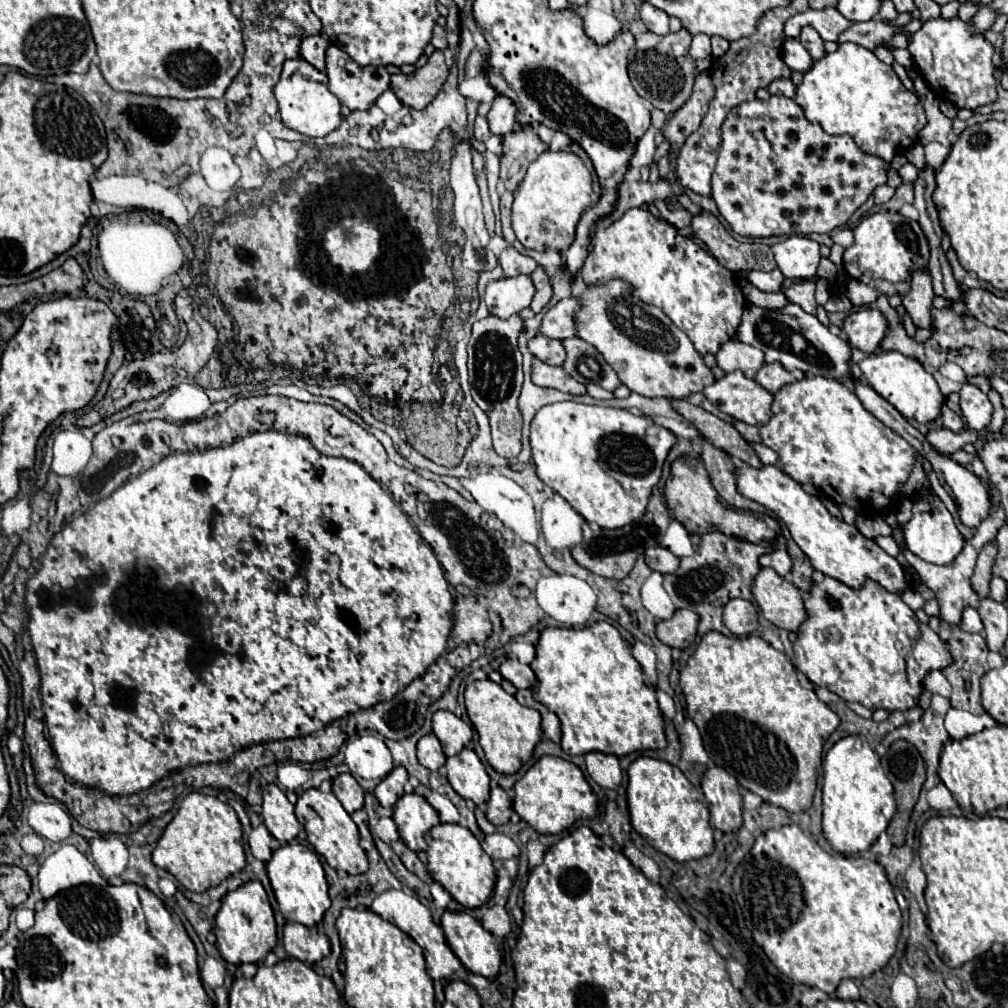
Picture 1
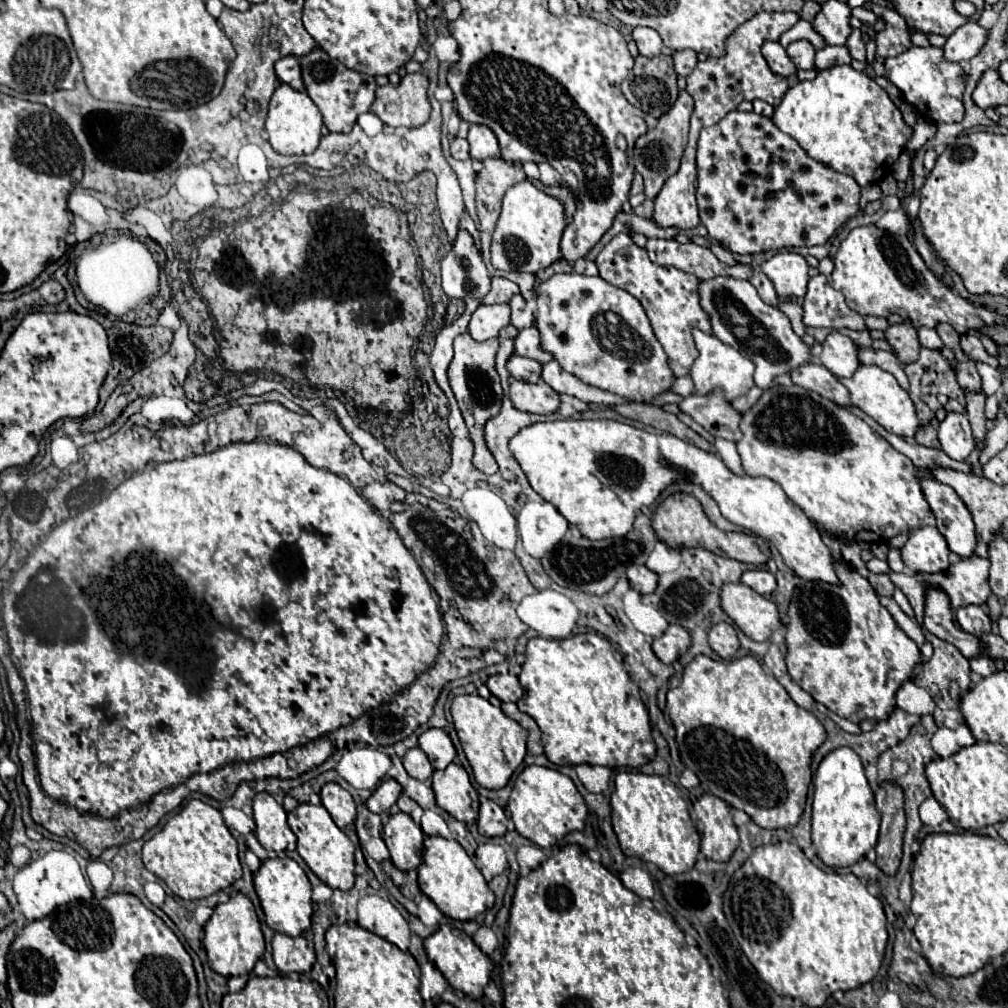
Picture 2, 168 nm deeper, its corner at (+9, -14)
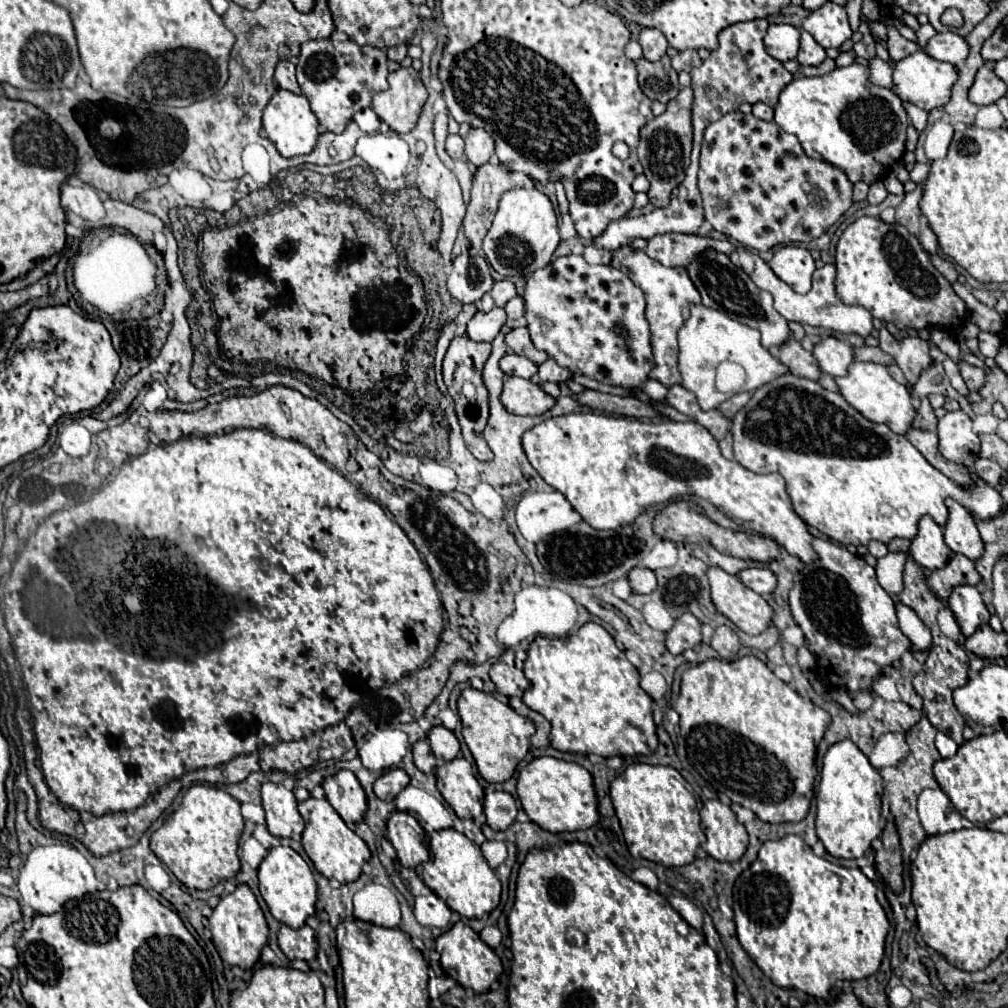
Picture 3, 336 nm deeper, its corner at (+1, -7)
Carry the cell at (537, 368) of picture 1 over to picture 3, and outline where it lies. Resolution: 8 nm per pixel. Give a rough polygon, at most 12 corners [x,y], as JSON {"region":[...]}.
{"region":[[507,378],[501,404],[511,414],[535,416],[555,398],[533,380]]}

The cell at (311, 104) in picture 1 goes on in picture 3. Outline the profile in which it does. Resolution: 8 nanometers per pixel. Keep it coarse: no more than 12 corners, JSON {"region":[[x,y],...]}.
{"region":[[277,90],[263,130],[283,158],[309,154],[319,124],[303,94]]}

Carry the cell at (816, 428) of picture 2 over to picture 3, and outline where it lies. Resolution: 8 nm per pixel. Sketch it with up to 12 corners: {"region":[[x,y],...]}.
{"region":[[781,376],[731,424],[735,460],[779,472],[795,514],[853,546],[911,538],[957,486],[837,392]]}

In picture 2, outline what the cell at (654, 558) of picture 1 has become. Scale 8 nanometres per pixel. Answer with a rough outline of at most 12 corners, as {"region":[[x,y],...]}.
{"region":[[645,565],[627,571],[631,587],[639,593],[653,593],[659,575]]}

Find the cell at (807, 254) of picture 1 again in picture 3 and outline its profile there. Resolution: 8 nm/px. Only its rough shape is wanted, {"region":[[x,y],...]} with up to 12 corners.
{"region":[[783,246],[771,270],[795,292],[809,292],[815,260],[803,246]]}

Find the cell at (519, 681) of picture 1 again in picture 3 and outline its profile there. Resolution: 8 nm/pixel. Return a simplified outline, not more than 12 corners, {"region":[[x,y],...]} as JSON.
{"region":[[503,662],[491,666],[495,690],[523,696],[529,686],[523,670]]}

